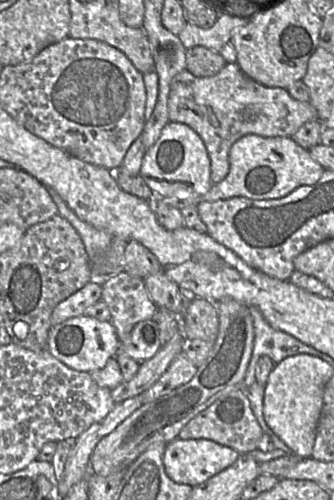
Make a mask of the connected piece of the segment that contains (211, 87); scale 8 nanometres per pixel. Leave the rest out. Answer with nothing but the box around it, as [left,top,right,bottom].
[168,63,317,181]

